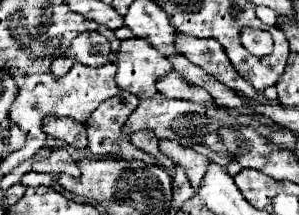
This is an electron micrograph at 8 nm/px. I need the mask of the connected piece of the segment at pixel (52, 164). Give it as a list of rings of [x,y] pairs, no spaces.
[[[54,148],[46,160],[34,162],[32,170],[48,172],[48,174],[54,174],[54,176],[58,176],[58,174],[70,174],[74,178],[80,176],[80,170],[78,170],[76,162],[66,148]]]

